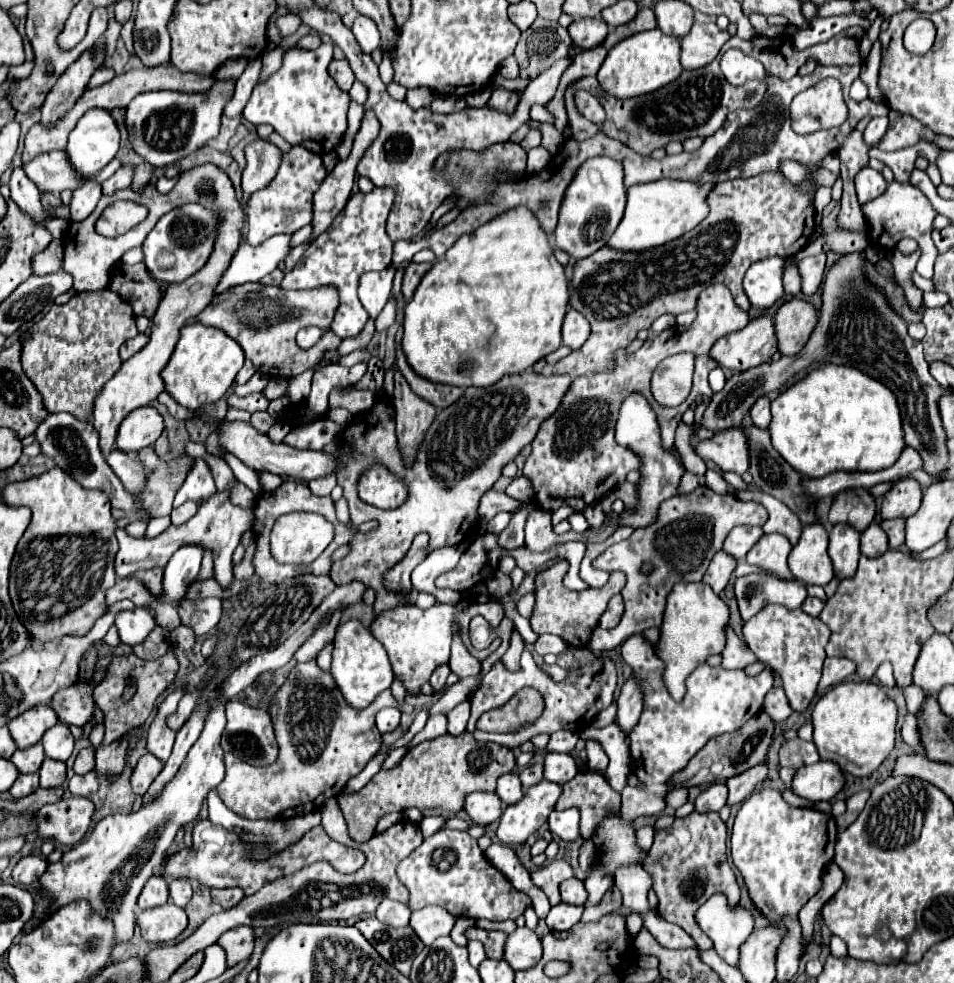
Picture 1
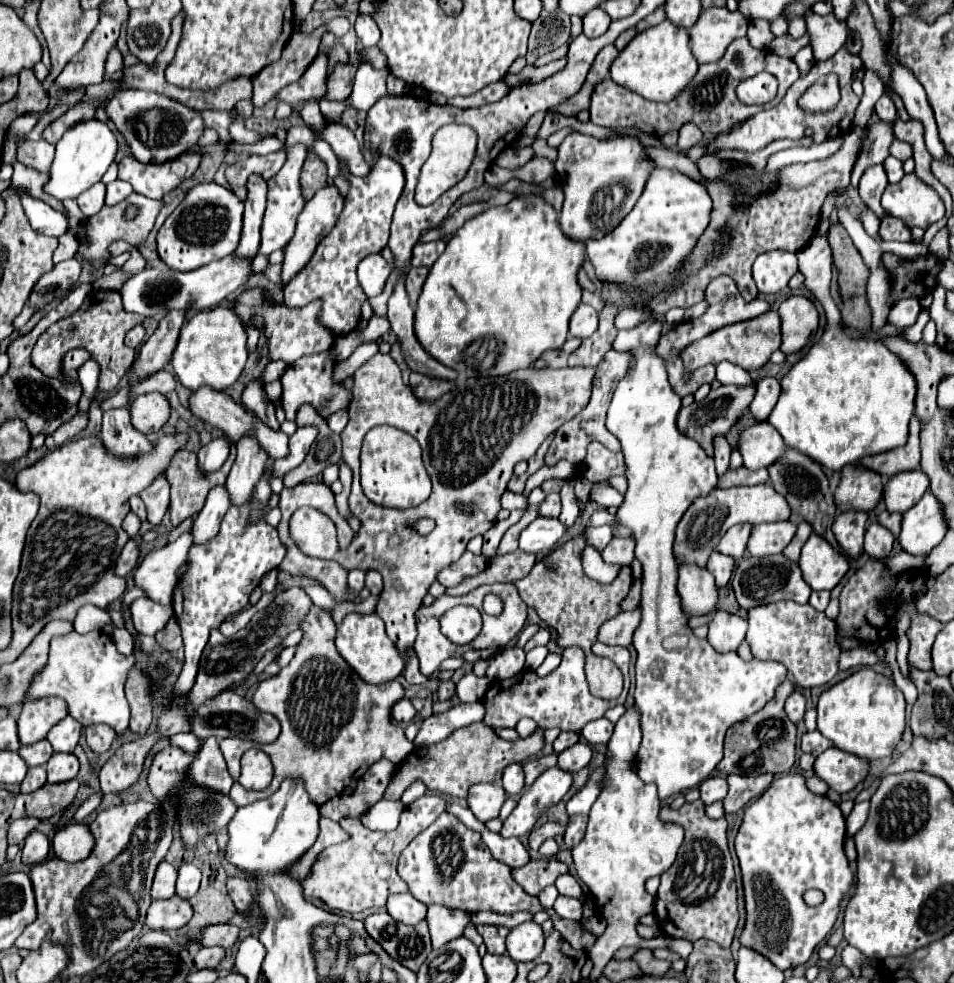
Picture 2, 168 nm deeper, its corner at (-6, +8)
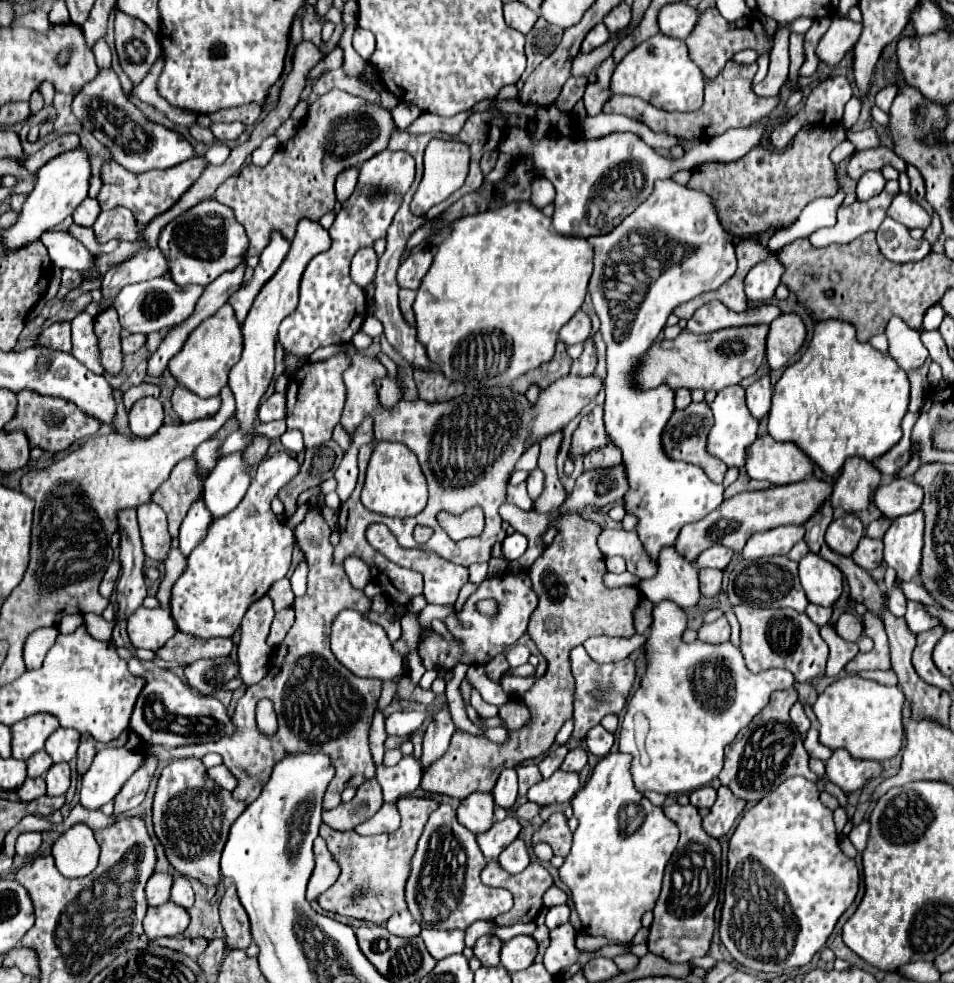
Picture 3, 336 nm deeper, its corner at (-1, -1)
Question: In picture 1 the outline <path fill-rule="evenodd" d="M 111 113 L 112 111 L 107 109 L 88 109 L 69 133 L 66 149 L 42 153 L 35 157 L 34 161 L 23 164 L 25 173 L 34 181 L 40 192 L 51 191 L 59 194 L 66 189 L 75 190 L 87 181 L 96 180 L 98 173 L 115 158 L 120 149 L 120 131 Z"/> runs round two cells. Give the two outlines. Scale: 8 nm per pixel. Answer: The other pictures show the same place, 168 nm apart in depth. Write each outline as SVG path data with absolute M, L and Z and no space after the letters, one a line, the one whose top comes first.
M92 107L85 111L75 124L75 128L69 133L66 151L79 175L98 176L120 149L120 131L111 113L112 111L107 109Z
M66 149L42 153L22 167L40 192L51 191L59 194L66 189L75 190L87 181L96 180L96 176L84 177L77 173Z

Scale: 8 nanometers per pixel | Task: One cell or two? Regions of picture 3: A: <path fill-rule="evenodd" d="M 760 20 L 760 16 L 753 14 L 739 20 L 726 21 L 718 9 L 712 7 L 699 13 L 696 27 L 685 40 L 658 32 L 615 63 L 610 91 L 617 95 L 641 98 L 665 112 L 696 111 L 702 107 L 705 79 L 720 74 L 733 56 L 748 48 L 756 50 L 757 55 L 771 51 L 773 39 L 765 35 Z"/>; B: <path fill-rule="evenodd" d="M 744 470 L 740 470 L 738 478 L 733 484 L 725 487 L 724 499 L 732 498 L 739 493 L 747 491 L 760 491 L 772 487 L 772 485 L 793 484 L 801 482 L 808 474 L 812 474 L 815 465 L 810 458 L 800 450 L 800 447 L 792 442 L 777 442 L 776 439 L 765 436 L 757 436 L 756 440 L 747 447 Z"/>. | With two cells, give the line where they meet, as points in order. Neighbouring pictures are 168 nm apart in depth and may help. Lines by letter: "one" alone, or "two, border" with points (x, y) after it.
A: two, border (685, 40), (688, 56), (705, 78)
B: two, border (745, 471), (749, 477), (758, 480), (764, 479), (773, 484)

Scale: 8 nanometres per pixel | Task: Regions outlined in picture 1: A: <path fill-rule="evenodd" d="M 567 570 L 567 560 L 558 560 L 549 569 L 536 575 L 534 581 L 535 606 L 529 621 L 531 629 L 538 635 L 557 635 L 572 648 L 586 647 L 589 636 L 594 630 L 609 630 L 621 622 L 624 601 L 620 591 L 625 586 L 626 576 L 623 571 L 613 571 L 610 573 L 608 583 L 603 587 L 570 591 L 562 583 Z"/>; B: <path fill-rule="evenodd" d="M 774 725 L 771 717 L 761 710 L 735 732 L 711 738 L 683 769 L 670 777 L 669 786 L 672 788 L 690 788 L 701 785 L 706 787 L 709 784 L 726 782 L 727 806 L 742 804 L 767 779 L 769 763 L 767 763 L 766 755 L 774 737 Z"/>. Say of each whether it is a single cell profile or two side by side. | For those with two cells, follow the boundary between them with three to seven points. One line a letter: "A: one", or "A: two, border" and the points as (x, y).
A: two, border (619, 594), (615, 594), (608, 601), (606, 608), (598, 618), (598, 628)
B: two, border (766, 760), (762, 760), (734, 774), (726, 781)

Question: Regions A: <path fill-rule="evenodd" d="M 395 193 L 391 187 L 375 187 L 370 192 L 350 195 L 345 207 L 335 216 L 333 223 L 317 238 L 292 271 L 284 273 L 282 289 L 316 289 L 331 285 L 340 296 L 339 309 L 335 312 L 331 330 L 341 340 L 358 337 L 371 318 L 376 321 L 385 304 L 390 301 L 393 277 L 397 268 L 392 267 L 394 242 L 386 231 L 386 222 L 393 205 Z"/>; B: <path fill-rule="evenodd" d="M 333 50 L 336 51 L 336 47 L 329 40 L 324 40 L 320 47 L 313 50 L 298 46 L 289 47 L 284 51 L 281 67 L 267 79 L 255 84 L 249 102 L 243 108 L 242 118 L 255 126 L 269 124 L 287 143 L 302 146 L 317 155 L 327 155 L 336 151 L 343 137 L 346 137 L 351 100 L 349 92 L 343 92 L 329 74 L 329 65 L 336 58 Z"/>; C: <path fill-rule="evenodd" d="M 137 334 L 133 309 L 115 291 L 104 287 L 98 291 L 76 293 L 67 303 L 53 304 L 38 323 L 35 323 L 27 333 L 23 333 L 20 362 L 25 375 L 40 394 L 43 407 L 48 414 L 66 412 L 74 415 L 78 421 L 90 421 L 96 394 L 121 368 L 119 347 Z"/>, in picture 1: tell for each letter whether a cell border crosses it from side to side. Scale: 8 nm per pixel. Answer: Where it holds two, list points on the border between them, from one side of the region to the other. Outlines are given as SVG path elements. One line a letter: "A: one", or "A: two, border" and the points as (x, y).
A: two, border (390, 266), (380, 271), (365, 272), (358, 279), (357, 296), (370, 317)
B: one
C: one

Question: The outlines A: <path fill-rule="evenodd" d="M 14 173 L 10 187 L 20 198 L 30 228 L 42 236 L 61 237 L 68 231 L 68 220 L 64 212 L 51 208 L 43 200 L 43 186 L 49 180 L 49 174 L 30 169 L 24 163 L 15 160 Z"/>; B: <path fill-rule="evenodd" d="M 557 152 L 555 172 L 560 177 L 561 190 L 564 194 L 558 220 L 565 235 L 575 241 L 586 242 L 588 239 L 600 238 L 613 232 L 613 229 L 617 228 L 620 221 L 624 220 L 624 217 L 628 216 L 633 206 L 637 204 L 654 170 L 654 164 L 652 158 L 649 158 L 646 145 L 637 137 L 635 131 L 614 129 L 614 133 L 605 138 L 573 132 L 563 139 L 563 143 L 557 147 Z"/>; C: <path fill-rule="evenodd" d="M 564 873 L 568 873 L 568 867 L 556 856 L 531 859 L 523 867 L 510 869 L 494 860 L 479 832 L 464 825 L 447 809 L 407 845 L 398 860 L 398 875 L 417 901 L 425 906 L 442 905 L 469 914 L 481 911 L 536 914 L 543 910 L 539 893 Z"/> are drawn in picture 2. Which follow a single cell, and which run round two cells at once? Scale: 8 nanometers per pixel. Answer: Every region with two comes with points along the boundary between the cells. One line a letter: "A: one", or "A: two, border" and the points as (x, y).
A: two, border (14, 191), (17, 188), (21, 188), (37, 198), (42, 197)
B: one
C: two, border (510, 869), (509, 872), (512, 878), (527, 893), (537, 897)

